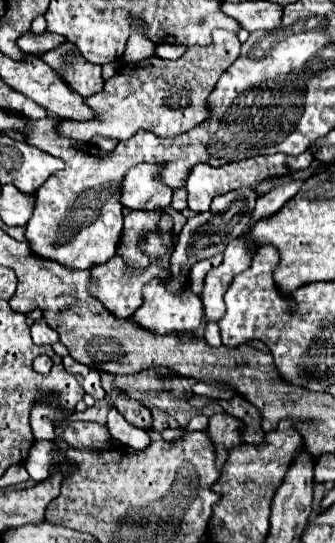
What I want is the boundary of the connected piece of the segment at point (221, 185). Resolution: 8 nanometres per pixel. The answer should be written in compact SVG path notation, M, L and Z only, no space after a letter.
M304 152L300 156L256 156L256 158L248 158L236 164L226 164L220 168L212 168L208 164L196 164L196 168L192 168L188 182L186 182L186 190L188 190L188 210L192 212L206 212L210 210L210 202L214 196L218 194L226 194L232 190L240 190L240 188L256 188L262 180L266 178L274 178L274 176L282 176L282 174L292 174L298 170L306 170L312 164L312 152Z

